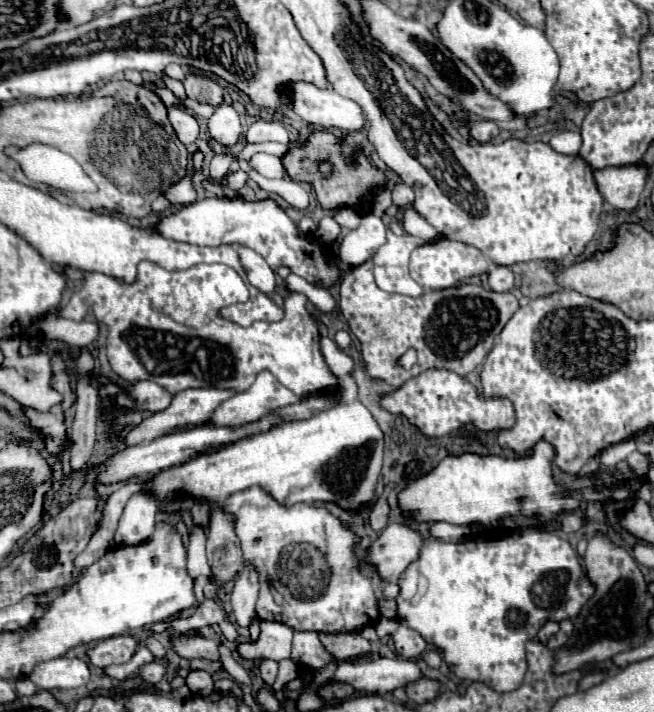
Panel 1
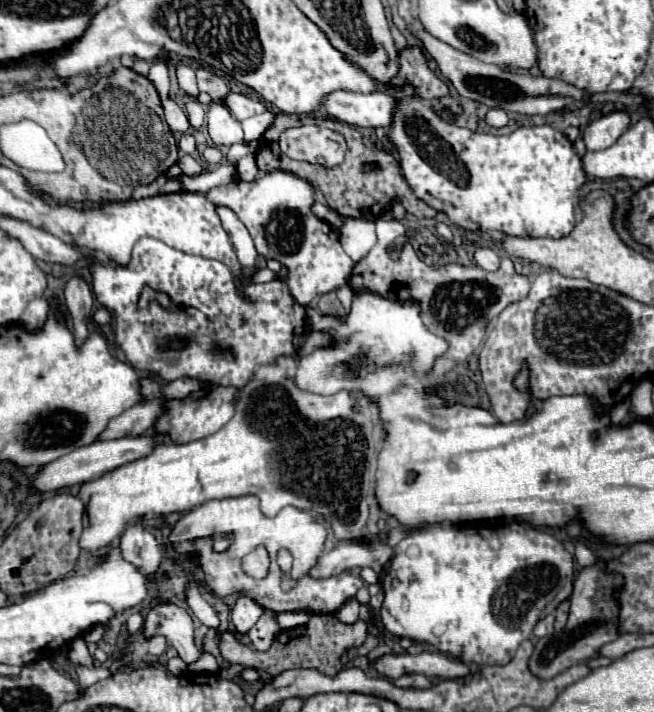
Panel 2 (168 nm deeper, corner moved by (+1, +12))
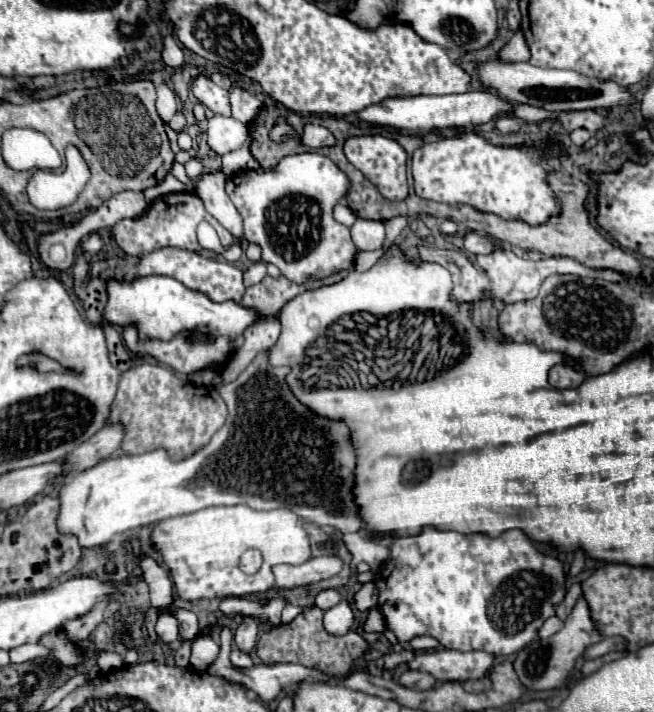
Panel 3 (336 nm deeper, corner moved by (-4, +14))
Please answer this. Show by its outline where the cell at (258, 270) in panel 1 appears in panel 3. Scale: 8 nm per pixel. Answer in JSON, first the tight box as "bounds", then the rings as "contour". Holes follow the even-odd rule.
{"bounds":[196,173,244,239],"contour":[[[214,173],[214,175],[202,175],[200,181],[196,183],[196,195],[204,201],[204,207],[208,213],[222,225],[226,227],[236,239],[244,239],[244,221],[238,213],[238,209],[232,205],[230,197],[224,191],[226,185],[226,175]]]}

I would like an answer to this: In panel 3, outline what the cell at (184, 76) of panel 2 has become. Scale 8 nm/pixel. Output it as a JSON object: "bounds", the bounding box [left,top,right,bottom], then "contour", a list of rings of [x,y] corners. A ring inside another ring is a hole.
{"bounds":[192,75,230,117],"contour":[[[198,75],[194,81],[192,81],[192,93],[194,97],[204,105],[208,107],[212,113],[218,113],[218,115],[224,115],[228,117],[230,115],[230,101],[228,101],[228,91],[224,87],[218,87],[214,85],[206,75]]]}

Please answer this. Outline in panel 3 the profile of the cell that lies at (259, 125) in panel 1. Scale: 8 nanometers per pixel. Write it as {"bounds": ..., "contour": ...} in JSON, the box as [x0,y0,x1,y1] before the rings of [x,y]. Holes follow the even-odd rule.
{"bounds":[222,137,252,177],"contour":[[[248,137],[246,143],[244,143],[240,149],[222,155],[222,173],[224,173],[224,175],[232,177],[232,175],[236,175],[236,173],[246,171],[246,163],[248,163],[248,159],[252,157],[252,155],[250,155],[250,141],[252,141],[252,139]]]}

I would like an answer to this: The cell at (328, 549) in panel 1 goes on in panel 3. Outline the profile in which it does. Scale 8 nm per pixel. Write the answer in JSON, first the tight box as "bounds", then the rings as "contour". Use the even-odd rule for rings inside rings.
{"bounds":[152,505,312,601],"contour":[[[234,505],[234,507],[208,507],[200,509],[196,513],[178,515],[172,519],[164,519],[154,527],[152,543],[164,557],[166,565],[170,567],[170,575],[176,587],[176,595],[184,601],[196,601],[196,599],[224,599],[224,597],[244,597],[250,593],[266,593],[274,589],[274,575],[270,571],[276,563],[288,563],[288,565],[300,565],[312,557],[310,551],[310,537],[302,523],[298,523],[298,515],[290,509],[274,509],[274,511],[256,511],[248,505]],[[246,549],[260,549],[264,555],[262,569],[256,575],[246,575],[240,571],[238,561],[240,555]]]}

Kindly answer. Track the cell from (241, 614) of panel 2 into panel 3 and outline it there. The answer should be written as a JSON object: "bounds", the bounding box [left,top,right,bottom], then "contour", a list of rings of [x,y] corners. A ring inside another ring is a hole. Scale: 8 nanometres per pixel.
{"bounds":[234,617,258,653],"contour":[[[244,617],[234,633],[234,643],[240,651],[250,653],[258,641],[258,623],[252,617]]]}

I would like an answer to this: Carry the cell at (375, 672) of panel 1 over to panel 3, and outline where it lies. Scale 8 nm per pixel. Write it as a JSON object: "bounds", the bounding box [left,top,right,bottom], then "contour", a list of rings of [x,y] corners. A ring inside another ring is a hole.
{"bounds":[408,649,494,681],"contour":[[[432,649],[418,653],[408,669],[418,669],[434,675],[440,681],[468,681],[484,677],[494,663],[494,655],[484,651],[454,651],[454,649]]]}

